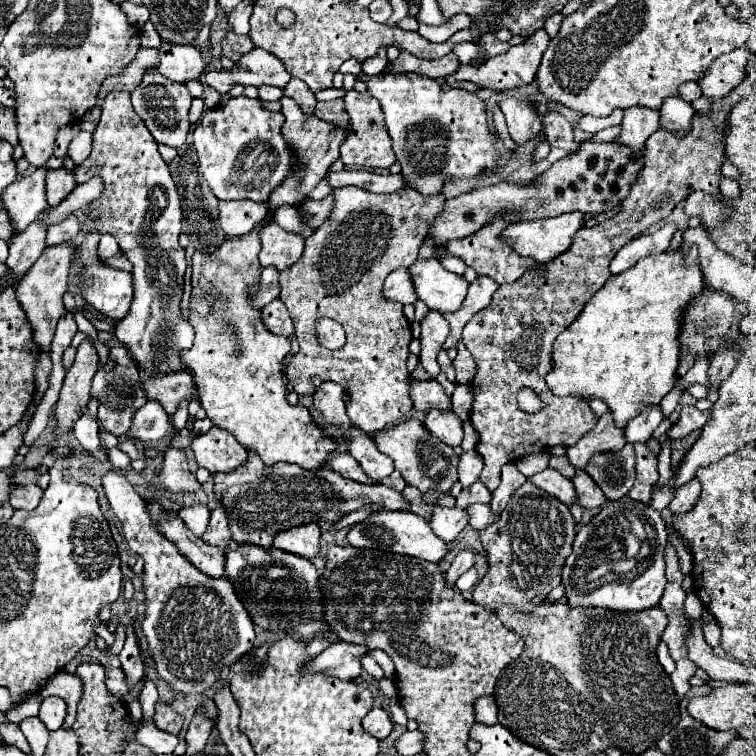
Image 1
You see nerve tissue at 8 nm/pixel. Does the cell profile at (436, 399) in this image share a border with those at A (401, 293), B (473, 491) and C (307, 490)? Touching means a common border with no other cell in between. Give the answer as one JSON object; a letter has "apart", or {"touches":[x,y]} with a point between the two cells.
{"A":"apart","B":"apart","C":"apart"}

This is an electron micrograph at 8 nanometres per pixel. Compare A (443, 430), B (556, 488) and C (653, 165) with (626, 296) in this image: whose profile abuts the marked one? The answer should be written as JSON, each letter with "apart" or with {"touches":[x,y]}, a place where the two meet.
{"A":"apart","B":"apart","C":{"touches":[553,345]}}

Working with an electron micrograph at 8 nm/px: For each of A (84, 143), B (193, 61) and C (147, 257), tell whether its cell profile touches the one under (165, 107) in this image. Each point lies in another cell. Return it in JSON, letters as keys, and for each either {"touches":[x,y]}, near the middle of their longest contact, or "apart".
{"A":"apart","B":{"touches":[166,76]},"C":{"touches":[141,119]}}

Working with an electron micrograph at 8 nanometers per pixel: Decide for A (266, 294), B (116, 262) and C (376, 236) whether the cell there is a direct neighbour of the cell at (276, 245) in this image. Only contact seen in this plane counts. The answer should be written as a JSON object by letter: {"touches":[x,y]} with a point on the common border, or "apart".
{"A":{"touches":[273,267]},"B":"apart","C":{"touches":[297,259]}}

